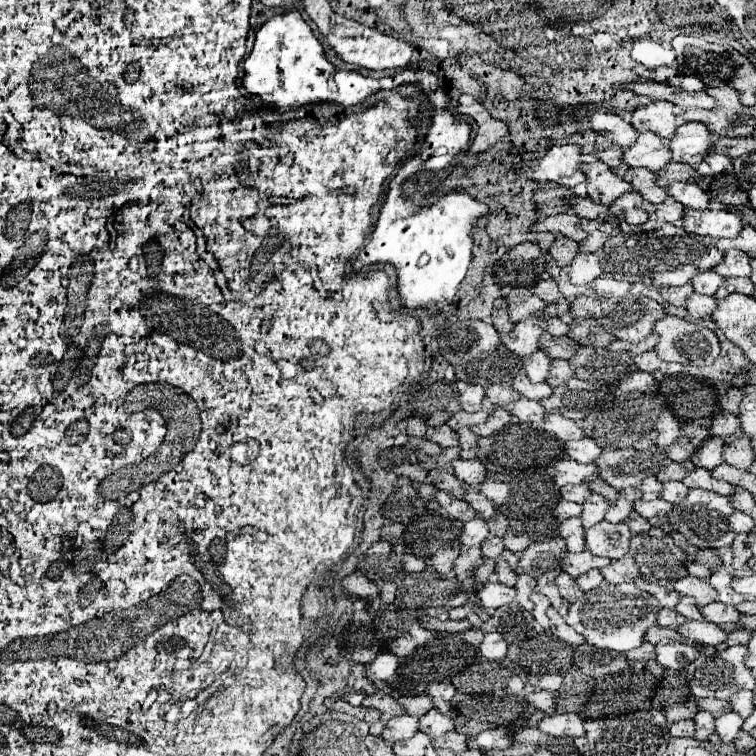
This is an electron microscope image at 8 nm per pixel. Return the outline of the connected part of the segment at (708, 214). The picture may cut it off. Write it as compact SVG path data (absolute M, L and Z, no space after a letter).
M685 210L677 226L699 236L733 238L737 236L737 230L743 228L743 222L737 214L725 210Z

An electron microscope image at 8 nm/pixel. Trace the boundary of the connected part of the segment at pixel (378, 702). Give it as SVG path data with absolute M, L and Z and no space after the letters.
M383 694L383 696L365 696L365 700L361 702L363 706L369 706L369 708L377 708L383 716L399 716L399 714L405 714L405 708L391 696Z

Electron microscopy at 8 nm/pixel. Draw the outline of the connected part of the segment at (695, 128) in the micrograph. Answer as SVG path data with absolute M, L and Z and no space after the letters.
M699 122L681 124L675 130L673 138L667 140L673 162L683 162L691 166L699 164L709 154L709 136L711 132L707 130L705 124Z

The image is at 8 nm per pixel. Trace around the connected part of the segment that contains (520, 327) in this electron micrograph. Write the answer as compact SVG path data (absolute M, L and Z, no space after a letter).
M527 318L527 320L521 320L513 326L511 332L507 334L501 334L501 344L511 350L513 354L519 354L519 356L529 356L529 352L535 352L539 350L537 346L537 340L539 336L543 334L545 330L545 320L541 318Z

